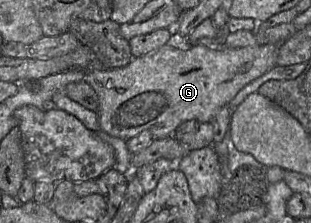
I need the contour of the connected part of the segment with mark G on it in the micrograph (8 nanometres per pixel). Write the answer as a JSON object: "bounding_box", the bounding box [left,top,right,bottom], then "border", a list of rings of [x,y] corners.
{"bounding_box":[83,40,278,140],"border":[[[174,40],[156,51],[146,54],[137,58],[133,58],[132,61],[124,67],[120,68],[91,68],[85,71],[85,77],[83,78],[88,84],[90,84],[98,95],[98,118],[100,124],[100,130],[107,133],[110,136],[128,140],[143,130],[149,130],[154,138],[164,138],[173,136],[177,127],[187,120],[197,120],[199,122],[210,122],[216,112],[223,106],[227,106],[229,102],[237,95],[237,93],[248,85],[253,80],[259,78],[271,68],[276,66],[276,59],[278,54],[278,45],[266,44],[248,46],[235,49],[217,50],[201,46],[198,44],[183,44],[181,41]]]}

